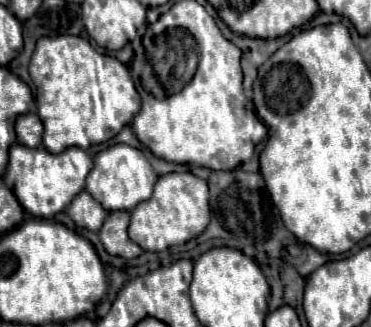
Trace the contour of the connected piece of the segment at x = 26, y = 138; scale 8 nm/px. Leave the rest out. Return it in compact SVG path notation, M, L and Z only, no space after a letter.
M30 112L26 116L20 116L16 124L16 134L18 134L20 144L30 146L30 148L40 148L42 146L42 122L38 114Z

